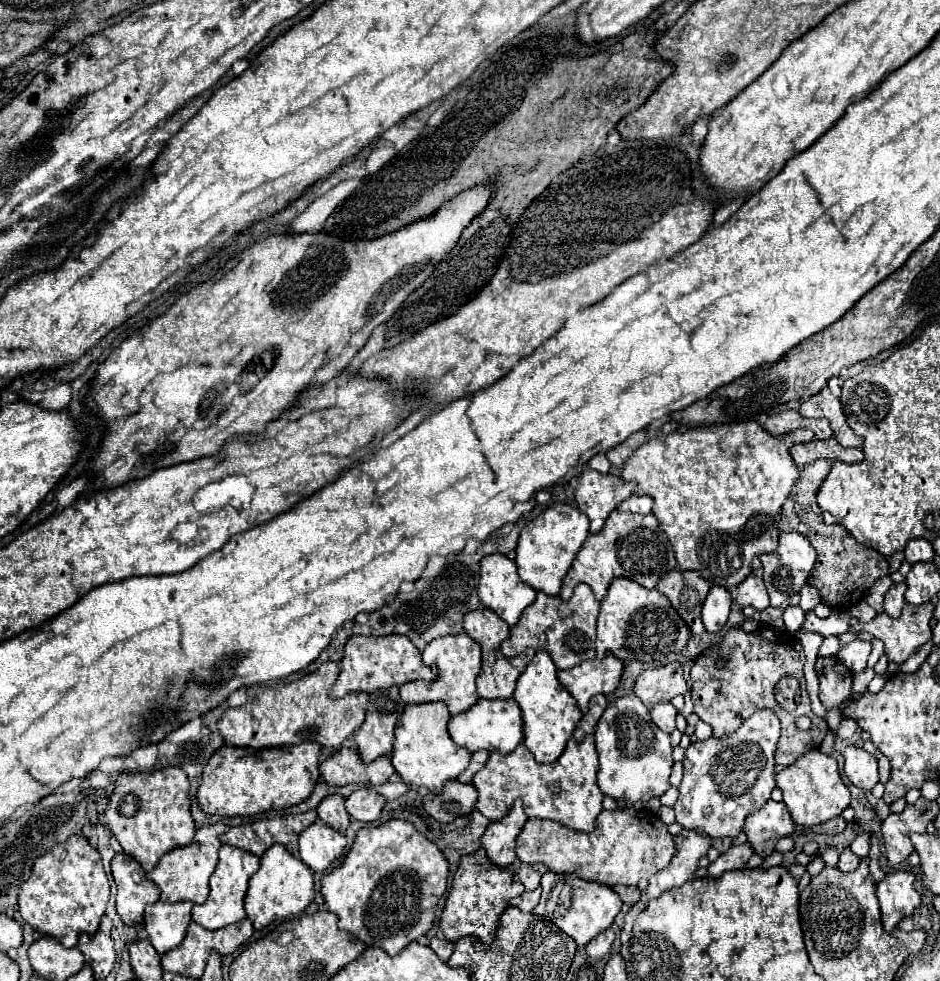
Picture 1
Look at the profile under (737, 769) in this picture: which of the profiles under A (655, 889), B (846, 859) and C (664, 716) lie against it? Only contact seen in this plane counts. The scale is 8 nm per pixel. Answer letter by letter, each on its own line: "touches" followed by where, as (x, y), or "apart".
A: touches (699, 830)
B: apart
C: apart

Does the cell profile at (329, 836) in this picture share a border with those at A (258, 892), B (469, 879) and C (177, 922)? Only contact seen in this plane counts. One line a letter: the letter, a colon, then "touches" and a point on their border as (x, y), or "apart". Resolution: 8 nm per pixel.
A: touches (305, 864)
B: apart
C: apart

